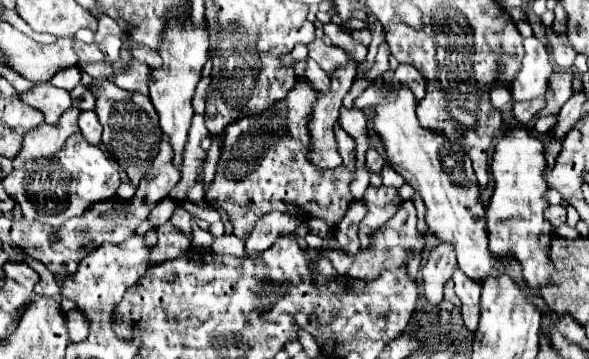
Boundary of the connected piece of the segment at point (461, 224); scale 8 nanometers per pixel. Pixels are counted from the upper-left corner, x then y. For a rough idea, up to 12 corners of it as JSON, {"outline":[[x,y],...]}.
{"outline":[[405,85],[371,107],[389,165],[427,207],[429,231],[455,247],[473,281],[515,257],[487,247],[485,207],[469,155],[421,129]]}

